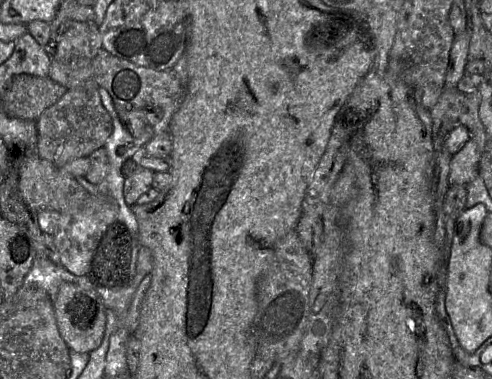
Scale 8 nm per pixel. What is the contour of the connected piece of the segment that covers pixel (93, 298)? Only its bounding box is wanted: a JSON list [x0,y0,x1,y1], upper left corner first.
[52,283,107,354]

